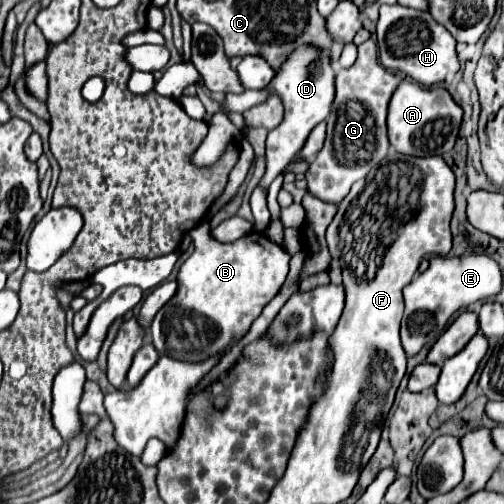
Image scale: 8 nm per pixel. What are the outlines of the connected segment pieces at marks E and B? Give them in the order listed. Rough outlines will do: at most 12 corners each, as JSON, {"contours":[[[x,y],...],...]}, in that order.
{"contours":[[[488,255],[432,257],[404,287],[402,347],[434,343],[456,311],[498,295]],[[192,231],[160,355],[200,363],[242,339],[288,275],[264,233]]]}

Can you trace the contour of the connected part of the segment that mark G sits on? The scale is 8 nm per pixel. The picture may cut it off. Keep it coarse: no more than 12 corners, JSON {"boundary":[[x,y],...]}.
{"boundary":[[372,39],[336,73],[308,191],[340,203],[388,149],[386,109],[402,77]]}

